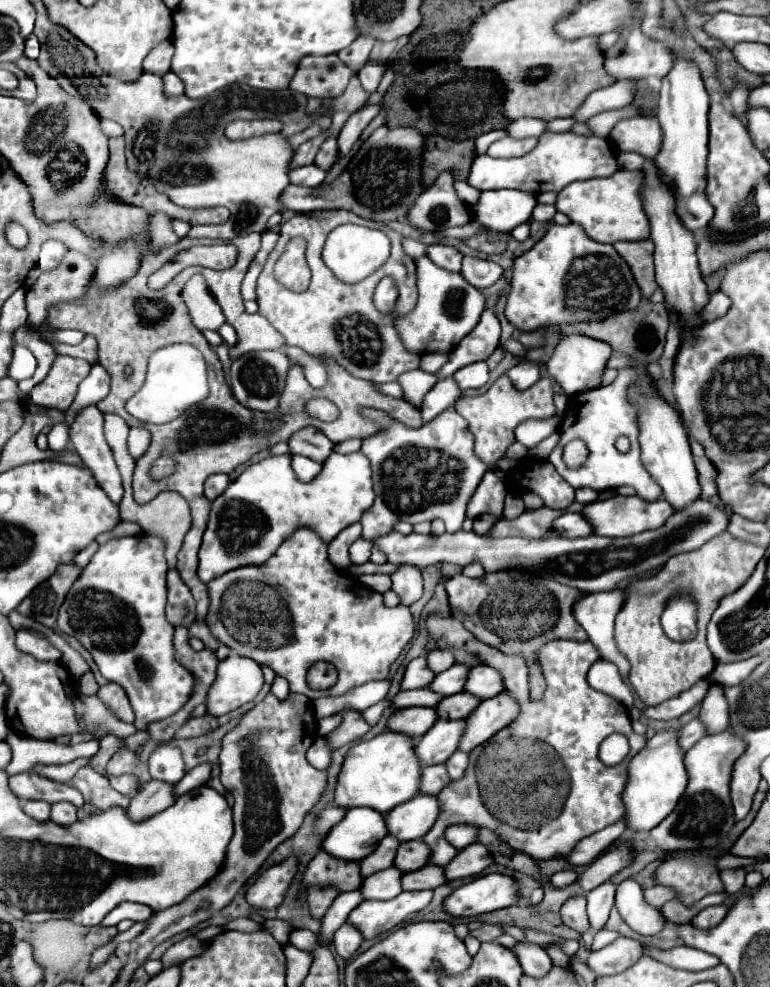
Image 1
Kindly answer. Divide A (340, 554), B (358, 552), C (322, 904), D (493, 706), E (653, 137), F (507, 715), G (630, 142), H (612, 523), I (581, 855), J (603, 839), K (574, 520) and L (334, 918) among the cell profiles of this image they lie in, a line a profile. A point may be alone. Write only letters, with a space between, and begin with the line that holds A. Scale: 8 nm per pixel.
A
B
C
D F
E G
H
I J
K
L

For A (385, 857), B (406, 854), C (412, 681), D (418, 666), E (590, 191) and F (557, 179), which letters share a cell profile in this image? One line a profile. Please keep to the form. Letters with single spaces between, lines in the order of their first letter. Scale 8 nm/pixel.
A
B
C D
E
F

